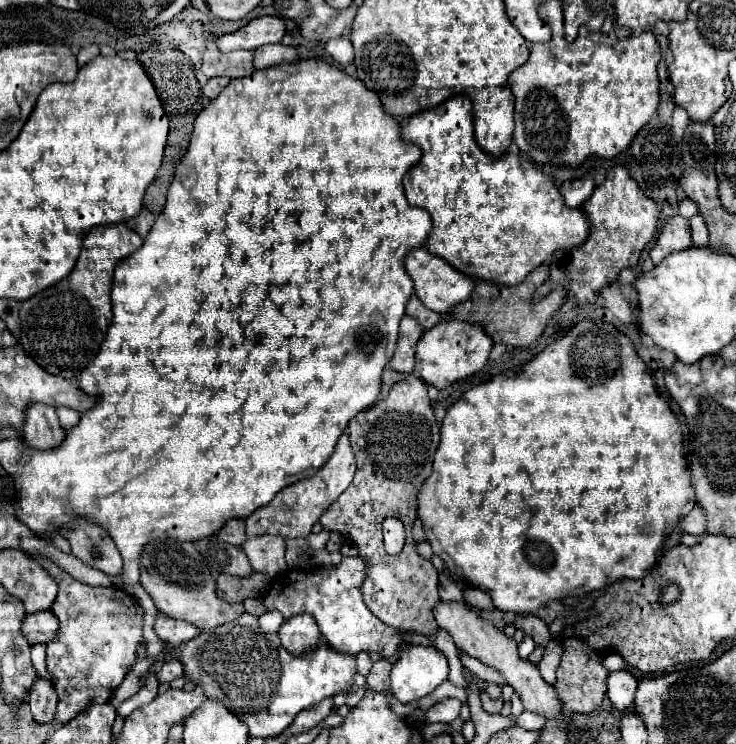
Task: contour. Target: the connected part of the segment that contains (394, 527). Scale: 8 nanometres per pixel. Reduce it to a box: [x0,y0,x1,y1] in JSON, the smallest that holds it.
[384,518,404,554]

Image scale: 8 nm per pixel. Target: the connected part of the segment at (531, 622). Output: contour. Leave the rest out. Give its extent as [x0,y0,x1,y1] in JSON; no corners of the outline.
[514,616,550,646]

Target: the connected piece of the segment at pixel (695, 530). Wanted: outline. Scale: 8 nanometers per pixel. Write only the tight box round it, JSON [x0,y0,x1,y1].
[680,506,706,536]

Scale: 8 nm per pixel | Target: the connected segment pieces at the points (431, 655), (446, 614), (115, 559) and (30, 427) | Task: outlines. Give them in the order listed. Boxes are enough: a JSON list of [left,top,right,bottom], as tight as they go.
[[392,644,448,702],[434,602,560,718],[60,518,122,576],[22,404,64,450]]

